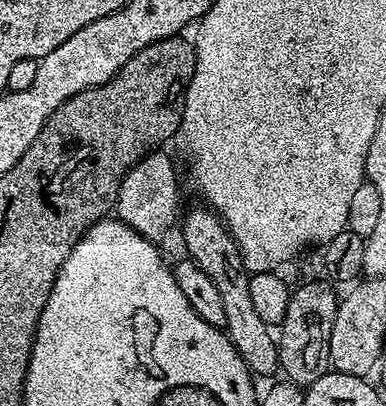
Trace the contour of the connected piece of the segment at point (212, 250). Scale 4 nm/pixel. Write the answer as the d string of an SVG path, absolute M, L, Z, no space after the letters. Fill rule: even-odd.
M203 207L204 209L192 209L188 214L183 214L182 223L184 219L184 245L188 248L187 256L194 262L198 267L202 267L202 271L206 271L206 275L210 275L210 280L214 282L214 287L218 287L218 295L222 295L222 304L224 309L224 314L226 315L226 323L223 328L226 330L228 337L231 339L233 345L236 346L237 351L242 355L242 359L246 364L248 364L248 368L252 370L253 374L259 375L260 373L264 377L268 377L272 372L277 372L280 369L280 346L278 344L277 334L274 332L273 326L268 325L266 323L266 319L262 319L258 315L258 311L254 307L254 302L250 295L250 274L248 268L244 266L244 260L242 259L242 255L240 254L240 248L238 247L238 243L232 237L232 232L228 230L228 226L224 224L224 220L219 217L218 214L212 212L211 208Z

